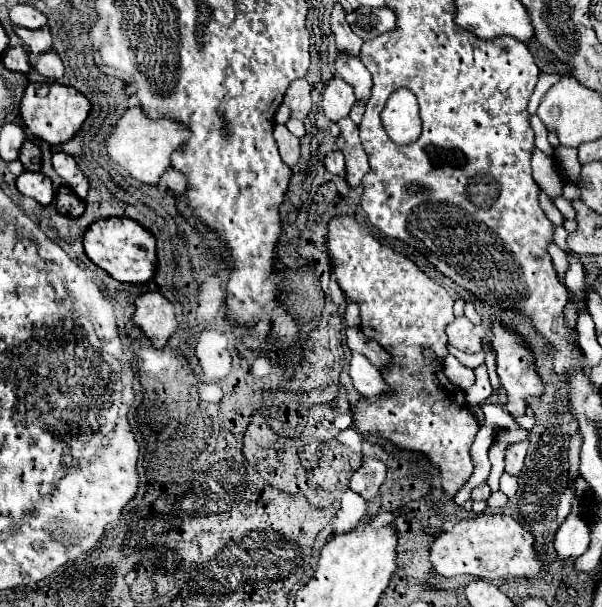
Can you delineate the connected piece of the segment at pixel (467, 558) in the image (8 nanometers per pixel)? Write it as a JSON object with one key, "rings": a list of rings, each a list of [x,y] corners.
{"rings":[[[479,513],[451,525],[433,541],[431,563],[437,575],[443,577],[471,575],[491,581],[509,577],[535,577],[543,575],[547,567],[535,549],[535,537],[527,533],[515,519],[499,513]]]}

